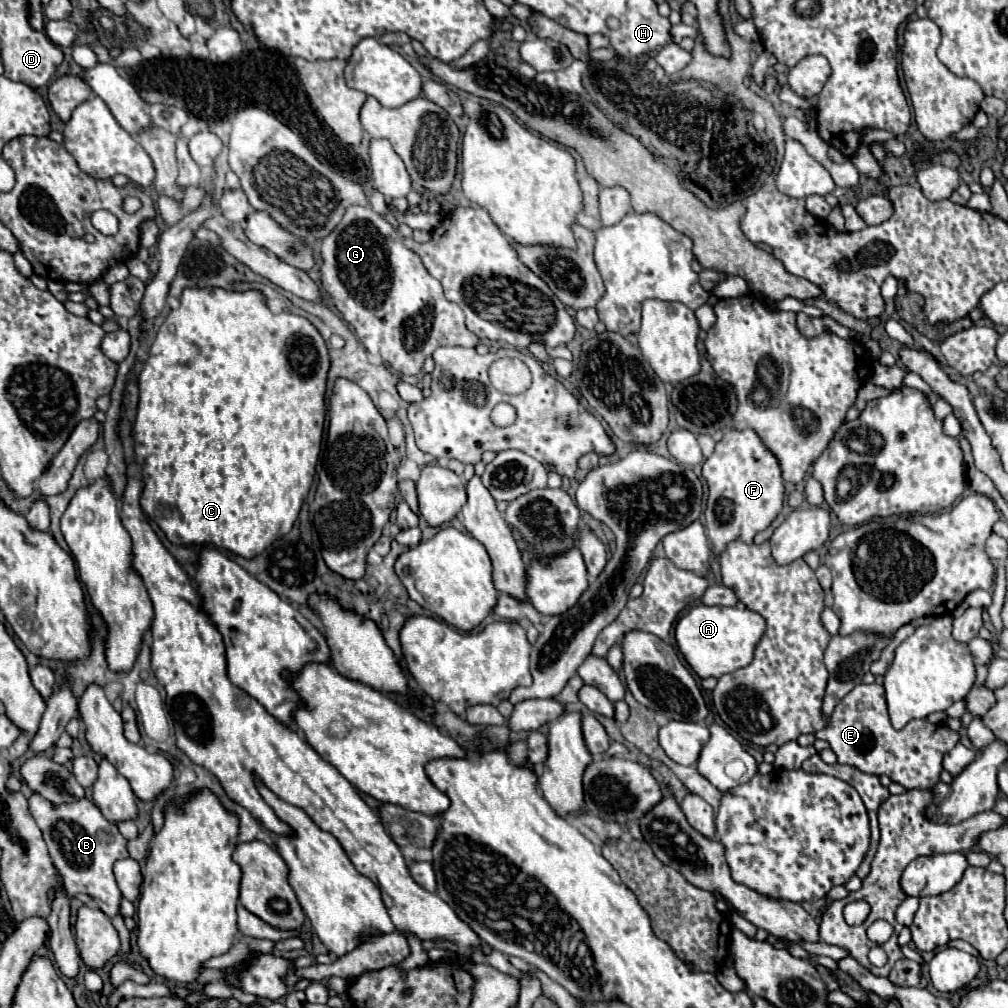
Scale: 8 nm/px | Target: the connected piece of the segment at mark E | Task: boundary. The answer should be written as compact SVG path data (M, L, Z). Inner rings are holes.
M878 683L856 685L832 713L832 721L826 729L816 733L818 739L826 739L840 763L852 765L864 773L888 775L894 783L906 789L930 789L940 779L942 757L946 749L958 743L958 733L946 725L932 725L926 719L914 719L902 729L894 729L886 711L884 687Z

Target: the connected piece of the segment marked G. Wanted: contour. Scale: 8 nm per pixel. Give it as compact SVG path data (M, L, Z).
M358 205L348 207L338 227L322 243L322 261L322 289L332 295L344 321L350 323L368 353L380 355L400 375L420 375L424 359L440 345L476 347L478 337L466 329L460 307L444 297L442 285L426 271L422 259L404 245L398 231L376 211Z

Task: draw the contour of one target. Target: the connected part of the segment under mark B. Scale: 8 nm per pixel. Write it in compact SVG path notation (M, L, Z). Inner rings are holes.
M32 795L28 803L34 821L44 833L52 863L62 875L64 889L72 897L78 893L90 895L108 917L120 915L122 893L118 889L112 867L118 859L128 857L128 841L122 837L118 827L114 823L108 823L100 809L88 799L80 799L80 803L72 803L72 807L48 807L48 803L40 799L40 795Z

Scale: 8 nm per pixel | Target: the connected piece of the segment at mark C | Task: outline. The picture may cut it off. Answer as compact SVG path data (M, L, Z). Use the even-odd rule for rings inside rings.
M186 287L182 291L180 307L172 309L166 315L164 323L158 327L158 333L150 347L150 355L144 363L142 373L138 375L140 403L134 421L134 453L144 481L140 505L144 513L160 525L160 529L172 543L214 545L224 547L242 557L252 557L264 551L268 543L277 540L280 535L286 535L292 529L316 473L324 433L324 417L326 417L324 395L326 395L328 369L330 369L330 353L320 331L306 317L294 315L290 311L272 313L266 305L266 297L262 291L254 289L228 291L222 287L204 287L204 289Z

